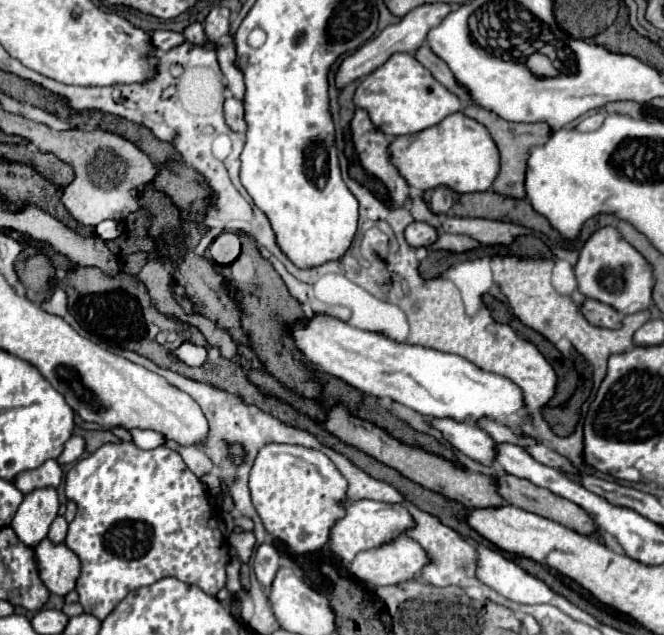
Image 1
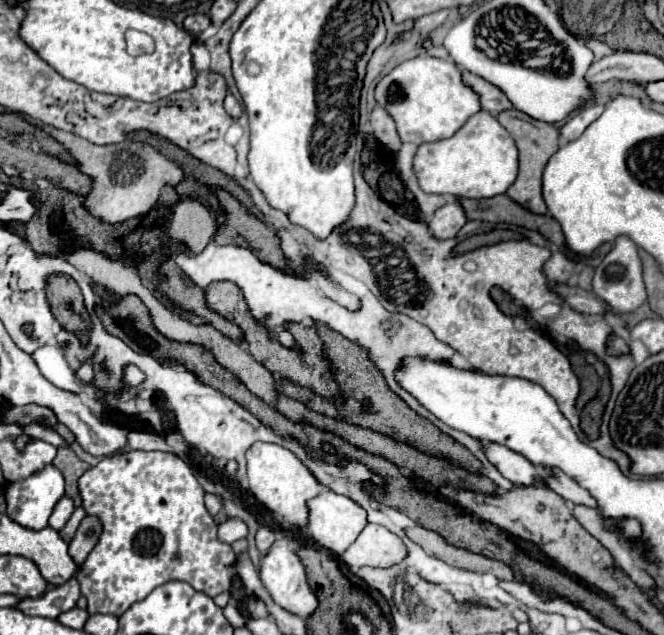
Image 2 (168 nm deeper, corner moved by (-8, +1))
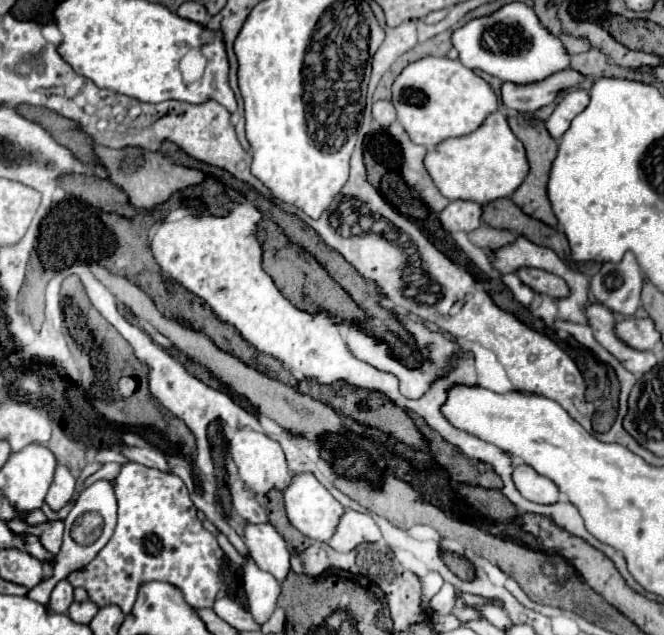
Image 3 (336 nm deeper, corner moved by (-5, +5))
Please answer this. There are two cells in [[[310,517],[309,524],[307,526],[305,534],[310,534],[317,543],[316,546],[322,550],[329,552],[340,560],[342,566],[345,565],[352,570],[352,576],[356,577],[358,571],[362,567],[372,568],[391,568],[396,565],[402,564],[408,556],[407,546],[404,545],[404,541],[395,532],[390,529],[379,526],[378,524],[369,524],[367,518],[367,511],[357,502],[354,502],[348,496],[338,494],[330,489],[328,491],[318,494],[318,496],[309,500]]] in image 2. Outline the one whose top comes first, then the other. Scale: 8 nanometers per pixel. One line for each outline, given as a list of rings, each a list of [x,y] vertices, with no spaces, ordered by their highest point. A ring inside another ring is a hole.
[[[330,489],[309,500],[310,517],[305,534],[310,534],[317,543],[316,546],[329,552],[340,560],[342,555],[361,535],[368,525],[367,511],[348,496],[338,494]]]
[[[368,523],[340,562],[344,568],[346,564],[356,577],[362,567],[391,568],[402,564],[407,556],[408,549],[400,535],[384,526]]]

